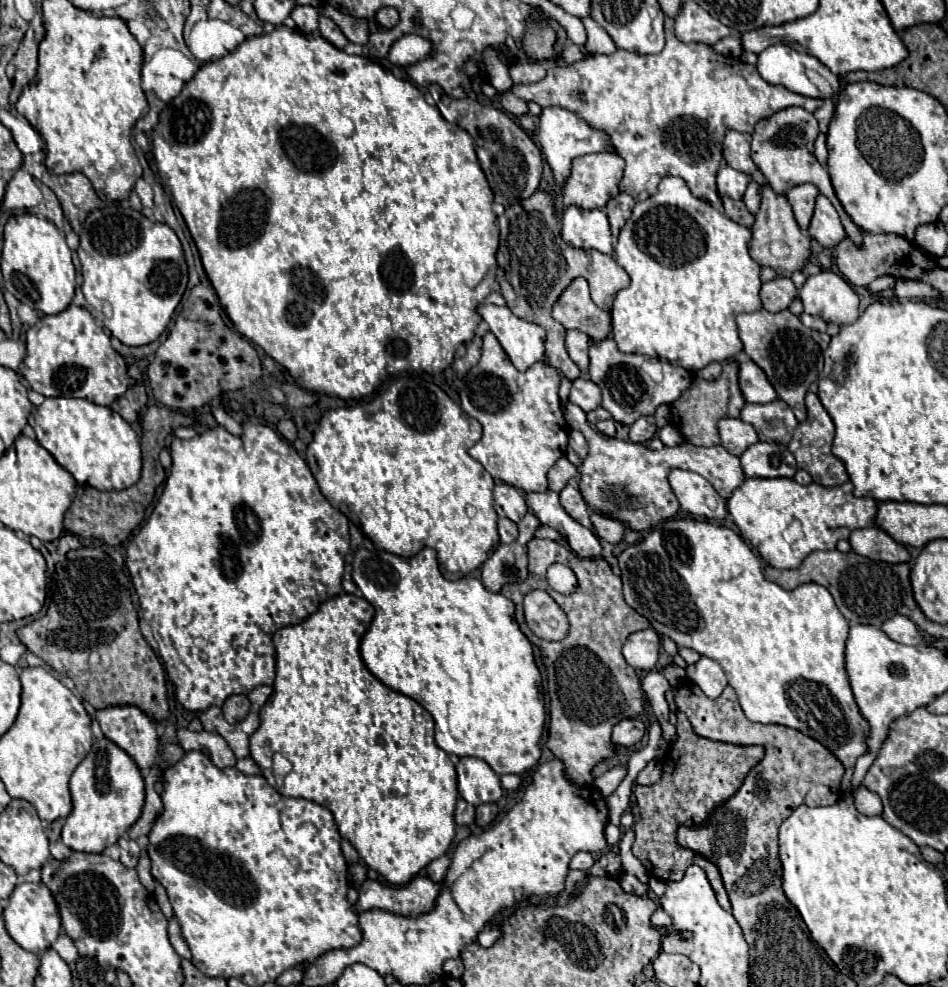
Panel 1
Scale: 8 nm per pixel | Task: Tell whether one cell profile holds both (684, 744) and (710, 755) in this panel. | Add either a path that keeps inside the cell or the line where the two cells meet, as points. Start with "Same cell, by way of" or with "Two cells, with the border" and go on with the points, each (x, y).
Same cell, by way of (698, 748)

